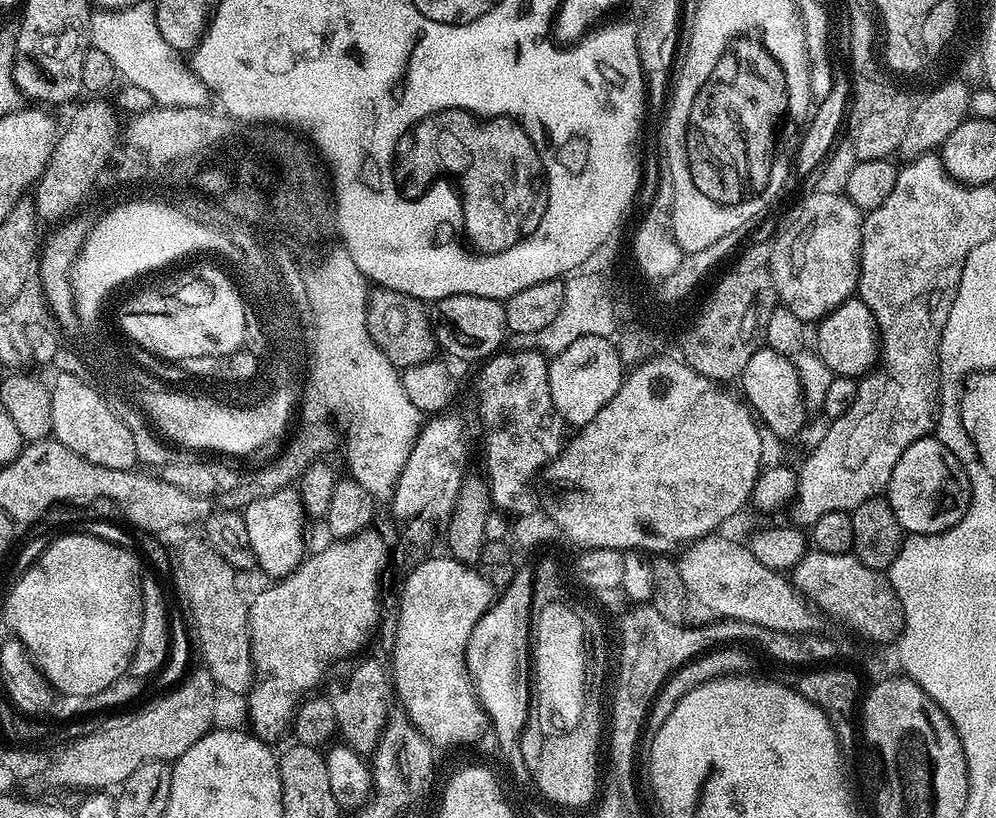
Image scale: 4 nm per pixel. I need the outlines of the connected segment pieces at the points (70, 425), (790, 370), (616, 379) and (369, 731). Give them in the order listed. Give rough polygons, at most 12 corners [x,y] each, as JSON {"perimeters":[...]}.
{"perimeters":[[[94,390],[52,394],[55,439],[98,466],[136,468],[130,430]],[[763,346],[738,379],[759,423],[798,435],[808,416],[802,372]],[[607,336],[580,337],[548,366],[565,425],[589,424],[626,368]],[[360,660],[331,693],[343,743],[370,754],[390,715],[390,672]]]}

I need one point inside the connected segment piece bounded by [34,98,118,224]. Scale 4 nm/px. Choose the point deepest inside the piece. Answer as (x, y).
(77, 161)

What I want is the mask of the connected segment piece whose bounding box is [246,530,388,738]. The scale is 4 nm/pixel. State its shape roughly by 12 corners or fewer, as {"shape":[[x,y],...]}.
{"shape":[[333,539],[251,597],[253,731],[287,729],[382,619],[387,542]]}

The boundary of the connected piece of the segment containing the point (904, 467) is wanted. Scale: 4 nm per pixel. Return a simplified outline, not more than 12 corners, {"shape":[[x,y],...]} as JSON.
{"shape":[[932,434],[906,446],[886,489],[905,533],[966,514],[972,488]]}

